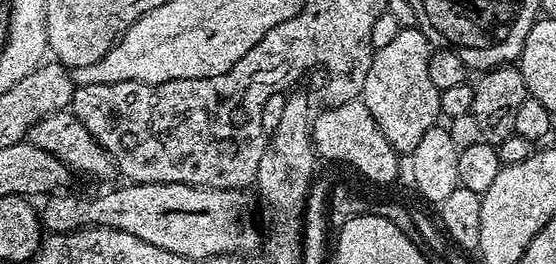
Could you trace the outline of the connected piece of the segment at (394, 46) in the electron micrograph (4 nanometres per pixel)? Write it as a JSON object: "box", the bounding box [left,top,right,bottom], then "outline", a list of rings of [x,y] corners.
{"box":[361,27,441,154],"outline":[[[417,27],[400,28],[386,47],[374,50],[369,67],[369,75],[365,75],[365,87],[361,100],[373,115],[381,135],[395,149],[396,154],[410,154],[417,143],[421,143],[425,131],[429,131],[440,120],[439,94],[441,90],[433,87],[433,79],[429,79],[429,59],[433,46],[427,42],[425,35]]]}

